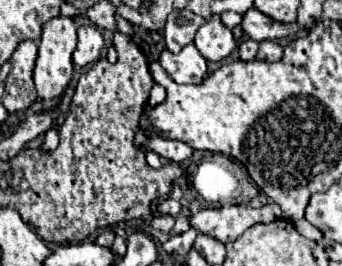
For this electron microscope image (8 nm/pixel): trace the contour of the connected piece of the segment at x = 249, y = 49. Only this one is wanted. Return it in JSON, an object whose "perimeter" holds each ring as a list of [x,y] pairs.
{"perimeter":[[[245,40],[245,42],[241,42],[241,46],[239,46],[241,60],[255,60],[257,48],[259,48],[259,42],[255,42],[255,40]]]}

